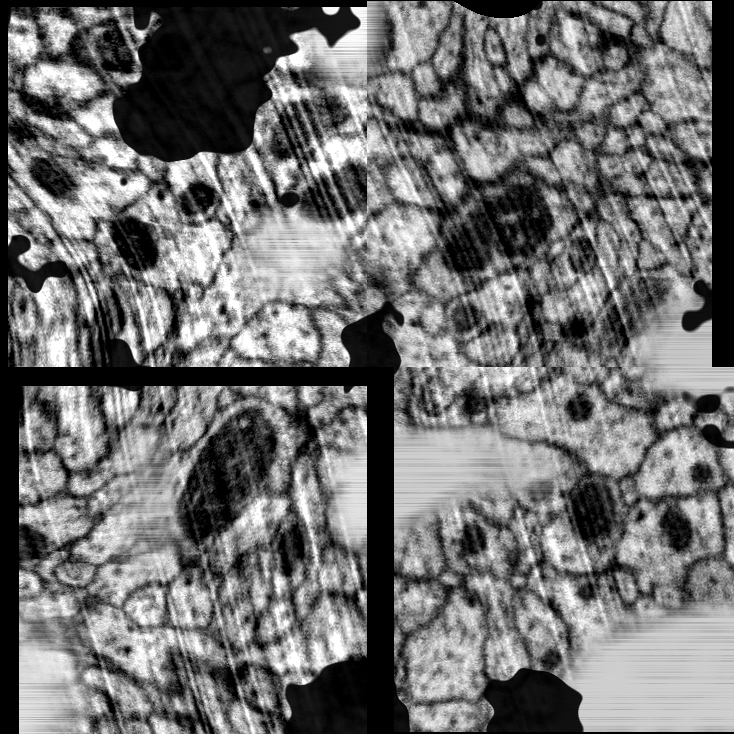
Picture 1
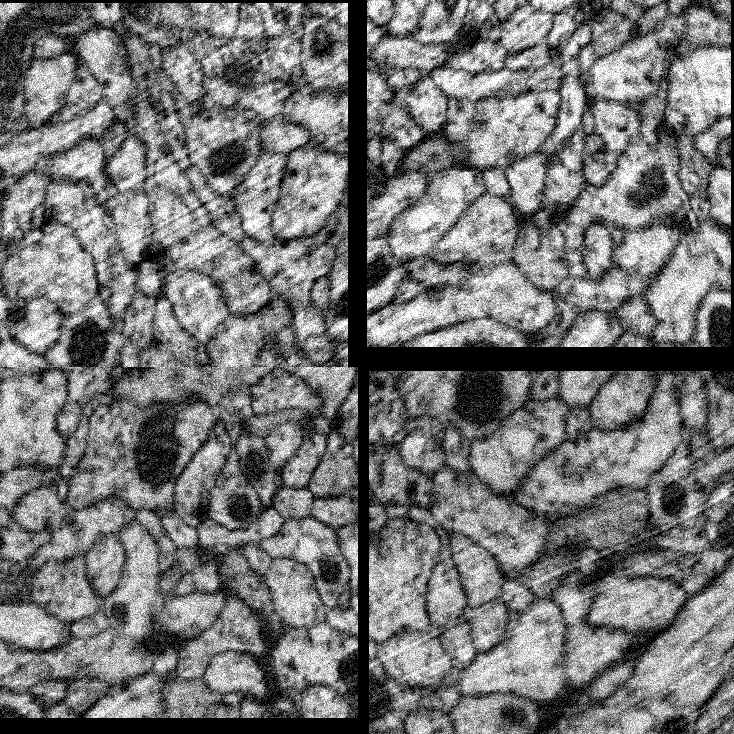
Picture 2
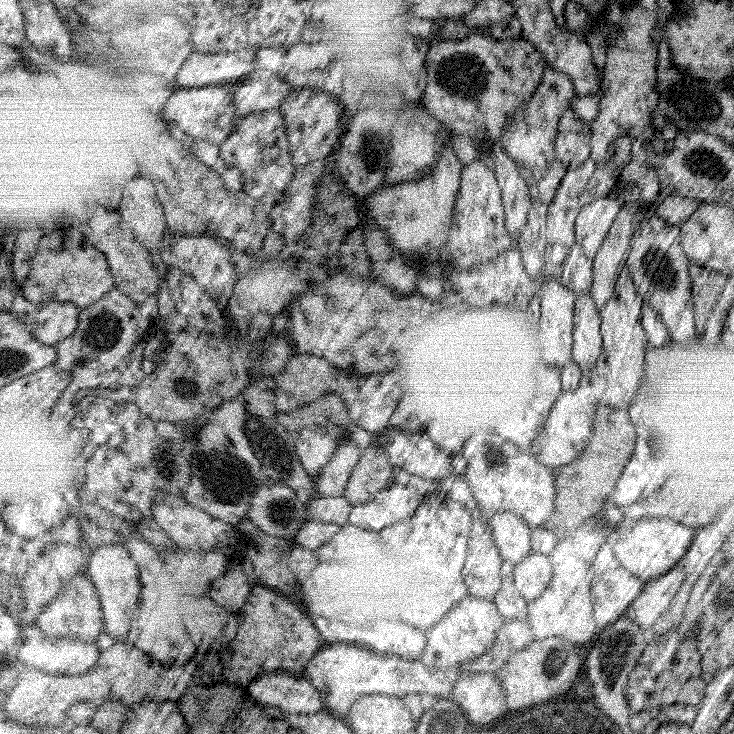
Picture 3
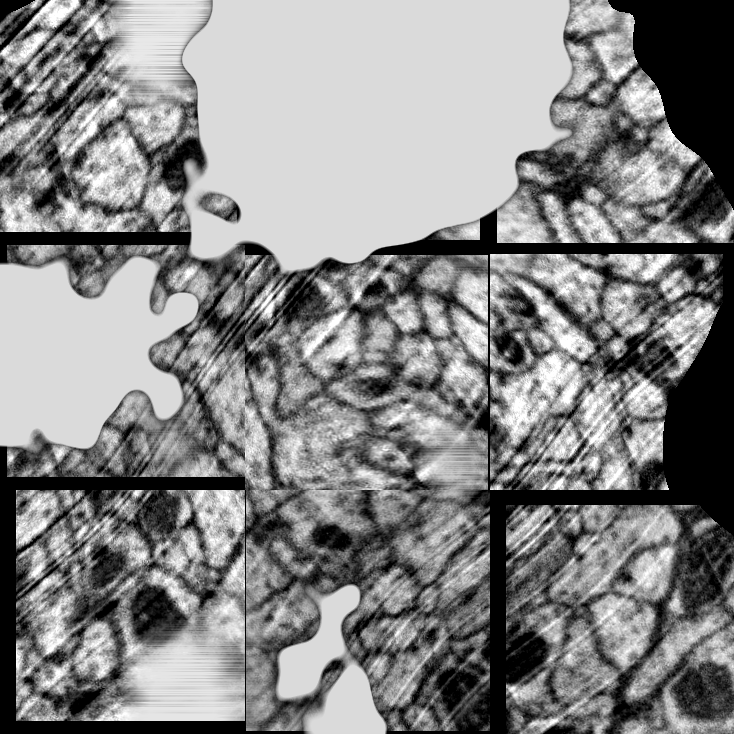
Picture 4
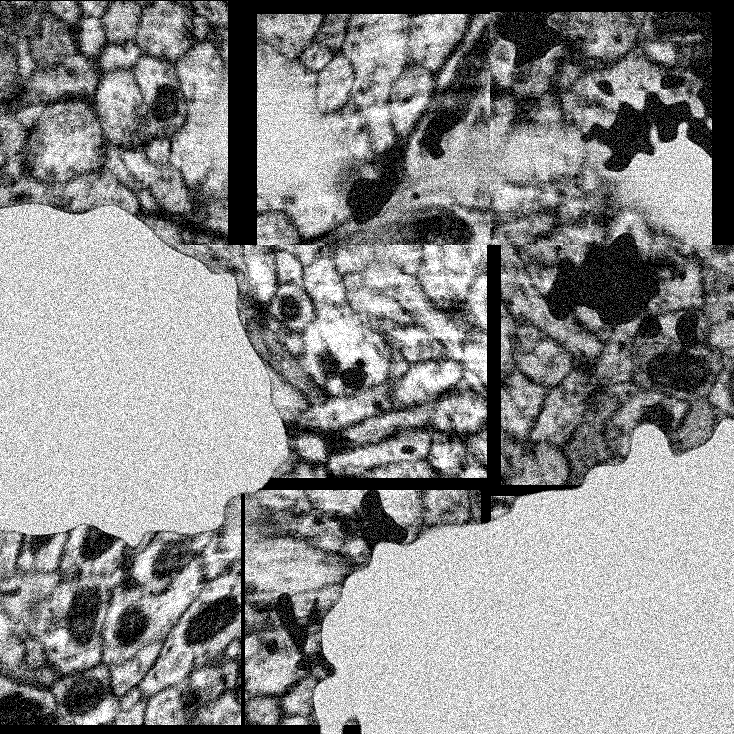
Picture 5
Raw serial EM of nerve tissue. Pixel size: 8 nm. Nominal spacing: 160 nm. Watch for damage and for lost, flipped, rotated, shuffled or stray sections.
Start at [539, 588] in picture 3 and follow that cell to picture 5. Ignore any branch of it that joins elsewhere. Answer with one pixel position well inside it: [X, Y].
[335, 80]

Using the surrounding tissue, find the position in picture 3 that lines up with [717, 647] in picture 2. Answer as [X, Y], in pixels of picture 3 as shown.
[729, 578]

